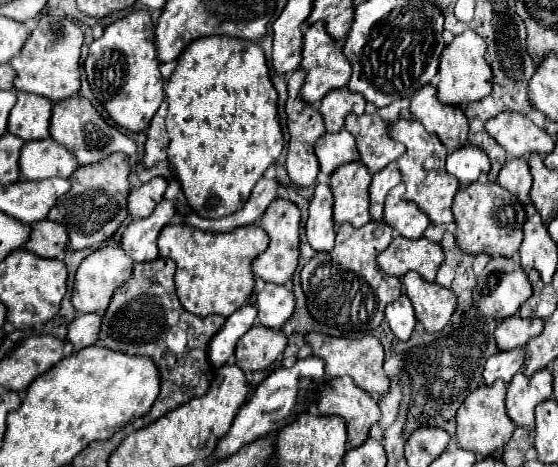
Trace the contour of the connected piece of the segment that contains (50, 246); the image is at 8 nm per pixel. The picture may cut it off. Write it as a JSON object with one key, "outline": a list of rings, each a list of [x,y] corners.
{"outline":[[[50,220],[34,222],[26,248],[42,258],[58,258],[68,250],[66,228]]]}

